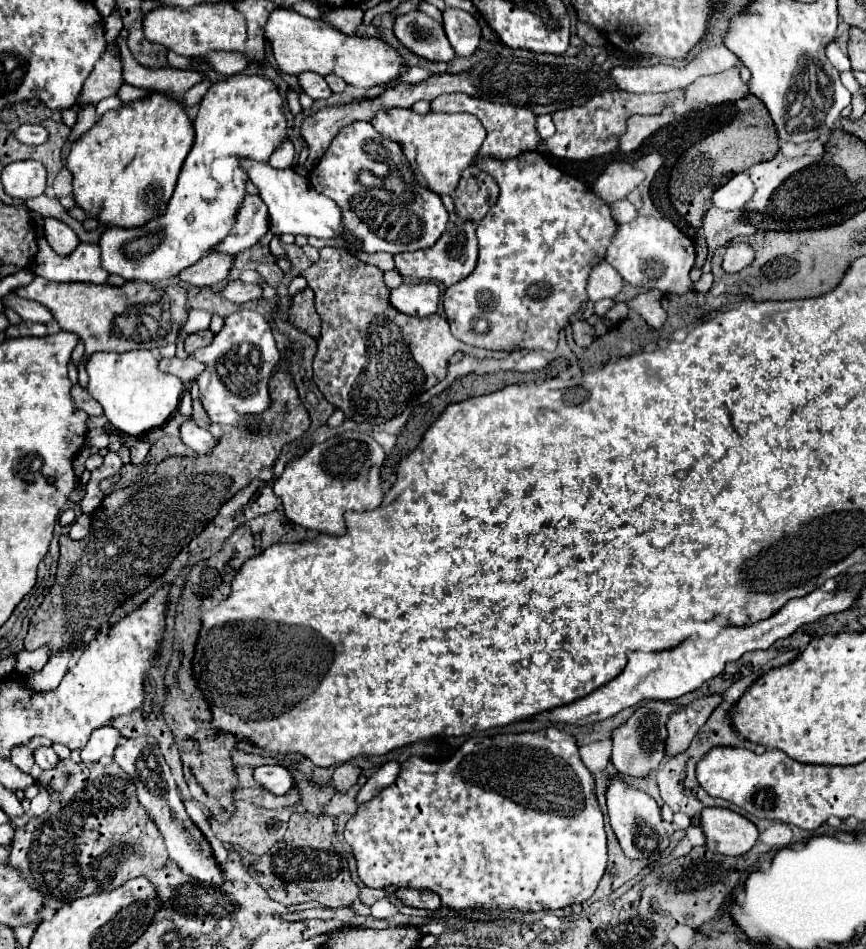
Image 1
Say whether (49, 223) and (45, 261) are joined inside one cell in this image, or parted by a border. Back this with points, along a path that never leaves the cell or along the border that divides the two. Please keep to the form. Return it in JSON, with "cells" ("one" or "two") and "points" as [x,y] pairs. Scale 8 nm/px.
{"cells":"two","points":[[43,233],[46,237],[46,242],[60,256],[69,256],[81,243]]}

